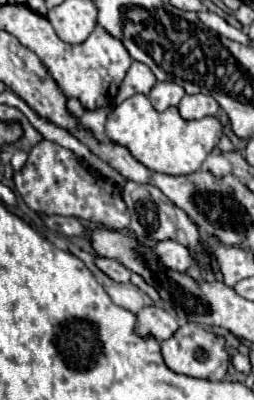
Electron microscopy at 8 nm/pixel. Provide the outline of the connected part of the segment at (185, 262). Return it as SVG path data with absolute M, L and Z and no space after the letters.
M161 241L155 245L155 255L159 261L175 271L189 271L195 267L195 257L189 253L189 249L177 241Z

